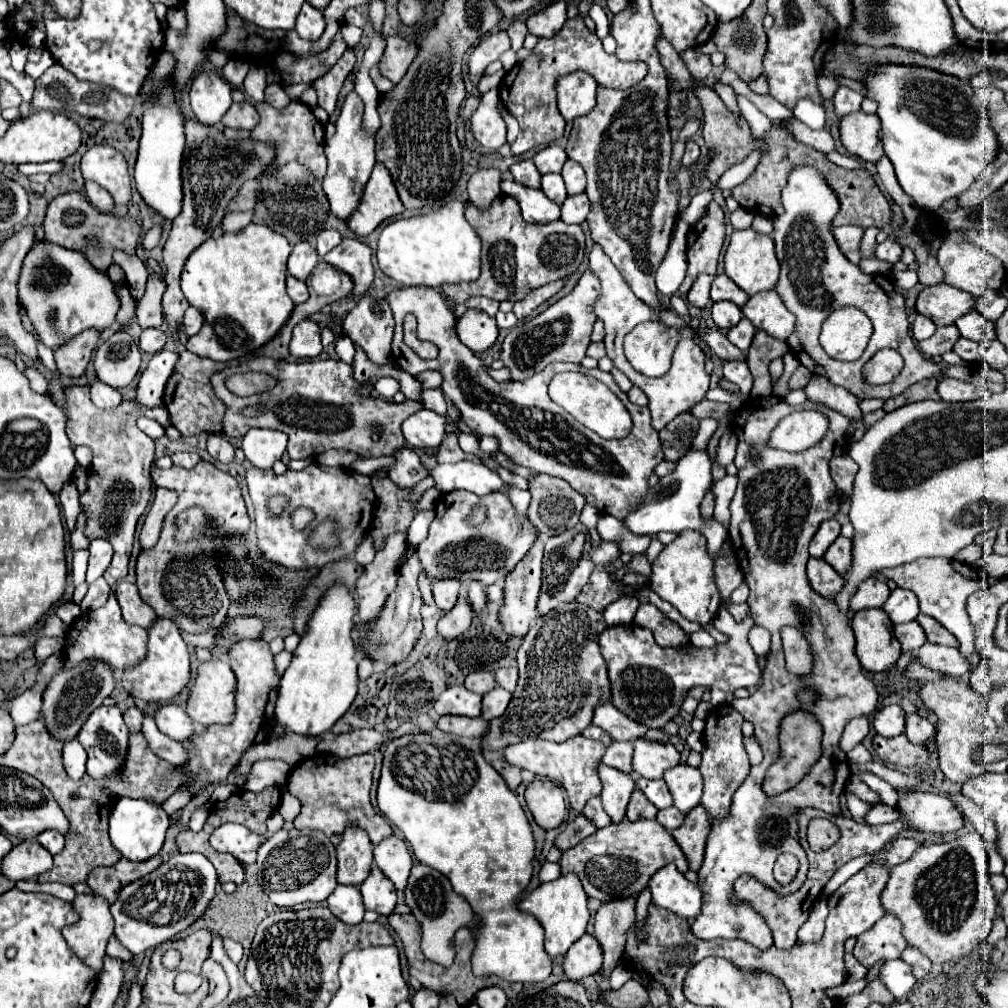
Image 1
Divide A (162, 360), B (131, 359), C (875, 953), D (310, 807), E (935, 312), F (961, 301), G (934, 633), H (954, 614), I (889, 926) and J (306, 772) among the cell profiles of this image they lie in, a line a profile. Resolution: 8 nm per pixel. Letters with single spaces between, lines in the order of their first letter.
A
B
C I
D J
E F
G
H

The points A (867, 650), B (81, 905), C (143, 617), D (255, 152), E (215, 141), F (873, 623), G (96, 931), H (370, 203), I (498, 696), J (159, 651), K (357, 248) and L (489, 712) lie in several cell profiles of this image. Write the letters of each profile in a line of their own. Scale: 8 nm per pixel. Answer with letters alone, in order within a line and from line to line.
A F
B G
C
D E
H
I L
J
K

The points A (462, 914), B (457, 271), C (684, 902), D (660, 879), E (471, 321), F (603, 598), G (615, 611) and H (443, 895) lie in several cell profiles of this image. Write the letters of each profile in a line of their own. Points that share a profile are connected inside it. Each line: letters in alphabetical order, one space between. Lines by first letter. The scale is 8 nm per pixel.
A H
B
C D
E
F
G

